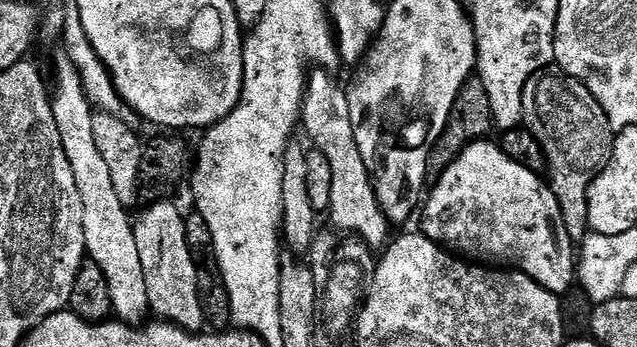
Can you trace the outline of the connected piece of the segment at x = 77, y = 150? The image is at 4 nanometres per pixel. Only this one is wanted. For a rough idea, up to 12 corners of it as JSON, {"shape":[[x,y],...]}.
{"shape":[[75,63],[51,100],[83,199],[88,260],[107,275],[116,320],[150,316],[134,222],[95,147],[95,109]]}

